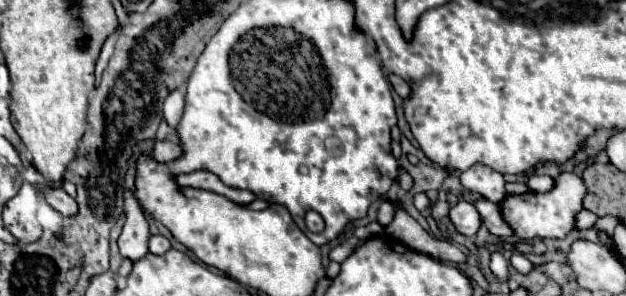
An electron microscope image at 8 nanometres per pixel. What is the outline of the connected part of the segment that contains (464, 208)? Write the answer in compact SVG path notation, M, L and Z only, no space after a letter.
M459 201L457 205L453 205L449 217L451 217L455 229L463 235L469 235L469 237L473 237L479 231L481 223L483 223L477 207L469 201Z

